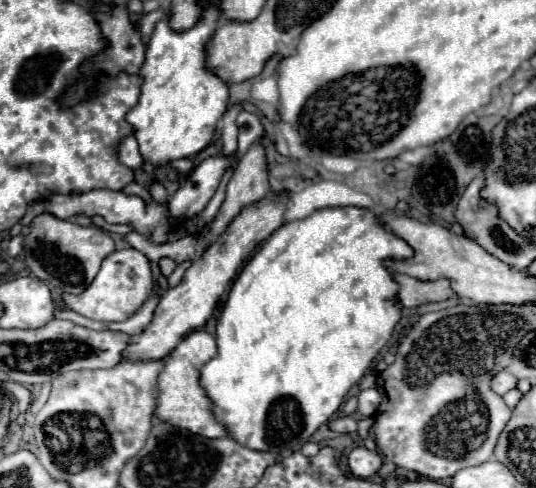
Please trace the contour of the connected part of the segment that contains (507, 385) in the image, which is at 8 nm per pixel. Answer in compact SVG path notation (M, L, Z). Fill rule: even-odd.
M501 370L495 378L493 378L493 382L491 382L491 388L493 388L493 392L497 392L499 396L503 396L505 392L509 392L511 388L515 388L517 386L517 378L511 374L511 372L507 372L507 370Z

